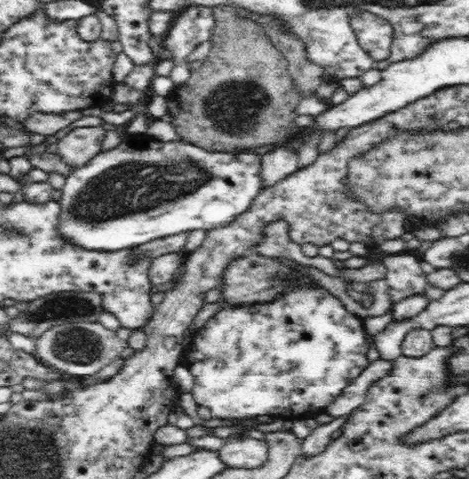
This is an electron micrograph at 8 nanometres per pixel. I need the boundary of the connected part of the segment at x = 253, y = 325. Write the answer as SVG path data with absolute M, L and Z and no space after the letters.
M294 290L288 292L284 298L273 301L246 301L245 303L234 303L232 306L226 306L222 311L214 312L214 316L204 322L204 325L196 330L192 336L191 345L187 352L183 354L182 361L186 364L188 370L195 378L193 385L193 398L198 405L206 406L210 409L211 415L216 420L224 420L225 430L222 427L222 433L231 438L250 438L250 429L248 422L264 416L272 416L275 419L286 418L286 420L302 420L310 418L316 414L326 413L329 408L338 400L338 396L350 386L352 380L356 380L362 372L370 366L372 360L368 355L370 344L368 344L368 333L364 329L364 320L359 316L348 312L345 306L331 295L328 291L323 290Z

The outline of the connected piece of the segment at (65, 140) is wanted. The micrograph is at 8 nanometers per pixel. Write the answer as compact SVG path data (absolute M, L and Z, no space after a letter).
M102 126L76 127L57 140L57 154L68 169L81 168L103 149L106 132Z

